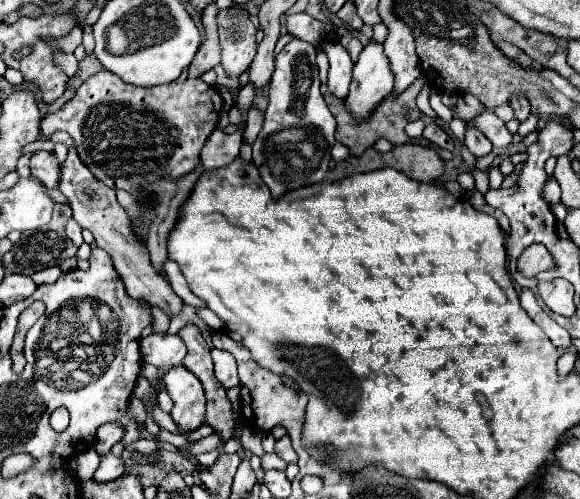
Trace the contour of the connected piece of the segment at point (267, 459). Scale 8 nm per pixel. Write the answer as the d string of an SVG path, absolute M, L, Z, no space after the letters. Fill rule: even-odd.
M265 453L261 457L261 466L265 471L273 469L285 471L287 463L275 453Z

